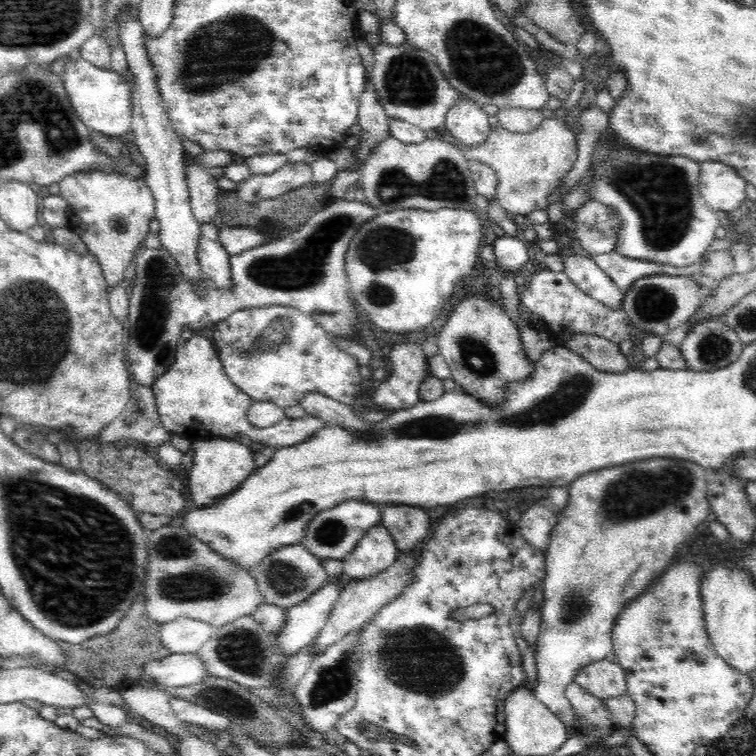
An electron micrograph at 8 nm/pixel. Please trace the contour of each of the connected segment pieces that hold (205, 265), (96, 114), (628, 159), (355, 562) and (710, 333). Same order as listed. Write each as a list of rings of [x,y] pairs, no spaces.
[[[200,238],[197,259],[201,268],[201,274],[218,289],[231,291],[233,280],[231,279],[230,254],[214,240]]]
[[[70,56],[62,73],[63,83],[72,106],[80,120],[90,129],[110,138],[119,137],[131,130],[131,88],[126,76],[92,66],[81,57]]]
[[[606,130],[592,152],[593,186],[591,201],[602,202],[621,220],[618,254],[660,266],[690,266],[704,260],[715,232],[722,224],[719,212],[712,211],[699,188],[701,163],[682,156],[656,157],[617,144]]]
[[[382,525],[372,526],[356,548],[343,558],[343,571],[354,580],[380,574],[396,562],[398,551],[394,537]]]
[[[725,314],[694,324],[678,346],[688,369],[696,372],[712,372],[736,362],[744,347],[734,329],[725,323]]]

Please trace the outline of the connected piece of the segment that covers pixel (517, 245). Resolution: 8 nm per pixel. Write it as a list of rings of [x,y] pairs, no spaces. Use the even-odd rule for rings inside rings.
[[[506,235],[494,242],[496,260],[492,270],[508,271],[515,274],[528,262],[529,244],[518,238],[511,238]]]

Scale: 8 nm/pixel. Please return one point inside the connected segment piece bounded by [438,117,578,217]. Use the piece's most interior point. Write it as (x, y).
(529, 166)

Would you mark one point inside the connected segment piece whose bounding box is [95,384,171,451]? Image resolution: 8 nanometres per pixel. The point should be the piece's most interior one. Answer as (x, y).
(139, 420)

